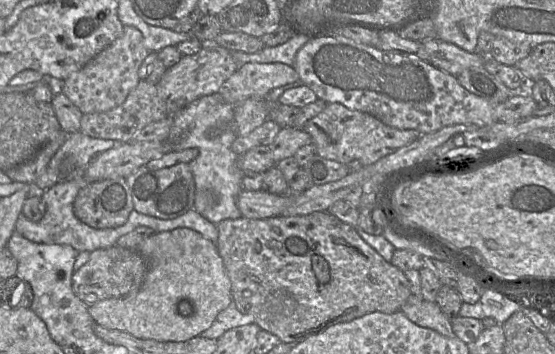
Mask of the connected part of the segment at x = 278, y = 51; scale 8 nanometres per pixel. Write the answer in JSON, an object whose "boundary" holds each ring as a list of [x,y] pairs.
{"boundary":[[[293,35],[283,44],[264,47],[256,53],[231,51],[231,55],[238,66],[246,63],[284,63],[294,67],[294,60],[298,50],[309,41],[304,35]]]}

